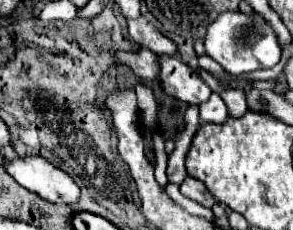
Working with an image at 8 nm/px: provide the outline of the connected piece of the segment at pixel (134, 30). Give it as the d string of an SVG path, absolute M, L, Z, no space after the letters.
M144 17L130 19L128 33L140 47L146 47L146 49L154 51L156 55L172 55L174 57L178 53L176 43L170 41L168 37L164 37L160 31L156 31Z

